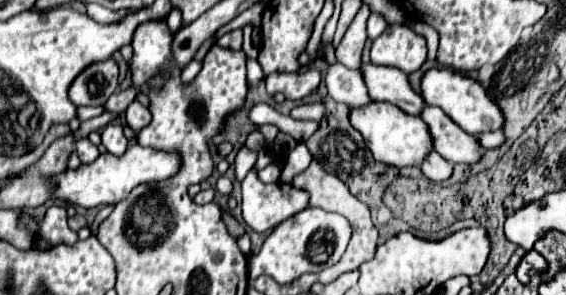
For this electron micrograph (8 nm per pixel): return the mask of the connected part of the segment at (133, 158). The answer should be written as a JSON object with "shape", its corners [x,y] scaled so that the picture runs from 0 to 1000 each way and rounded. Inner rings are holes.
{"shape":[[[239,485],[214,532],[182,519],[164,553],[143,559],[143,573],[136,573],[136,580],[118,573],[111,593],[94,600],[94,627],[97,627],[94,675],[122,681],[125,695],[140,695],[150,708],[171,702],[171,695],[189,695],[189,688],[200,695],[207,681],[221,675],[235,634],[242,634],[249,620],[299,607],[306,586],[313,586],[313,573],[316,573],[313,519],[284,519],[284,512],[249,498]]]}

